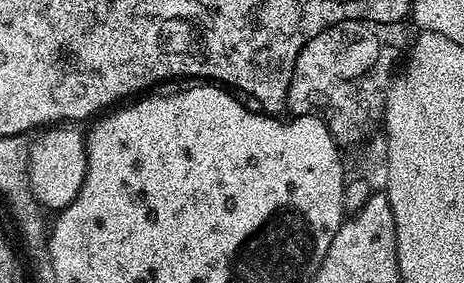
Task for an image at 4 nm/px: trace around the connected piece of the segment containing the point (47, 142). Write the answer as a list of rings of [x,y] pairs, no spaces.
[[[72,124],[53,125],[51,128],[37,133],[35,135],[37,138],[34,140],[31,139],[28,147],[28,182],[32,186],[31,197],[39,202],[41,206],[52,212],[66,209],[74,200],[74,196],[78,196],[78,192],[84,183],[86,164],[88,163],[86,157],[86,138],[81,131],[79,134],[76,130],[79,129]]]

